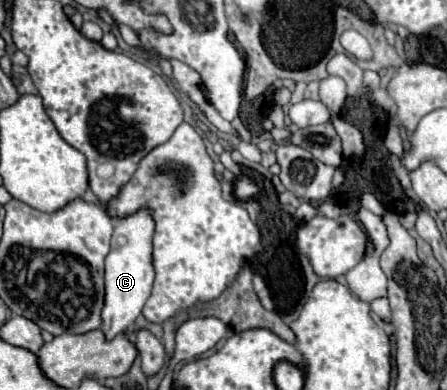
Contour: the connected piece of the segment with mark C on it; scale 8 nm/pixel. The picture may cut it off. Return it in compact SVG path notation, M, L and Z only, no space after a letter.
M139 210L123 220L113 222L113 238L111 252L105 260L105 306L101 312L103 334L105 340L113 340L117 334L123 334L129 326L133 326L135 318L141 314L155 278L151 252L153 252L153 218L151 210Z

